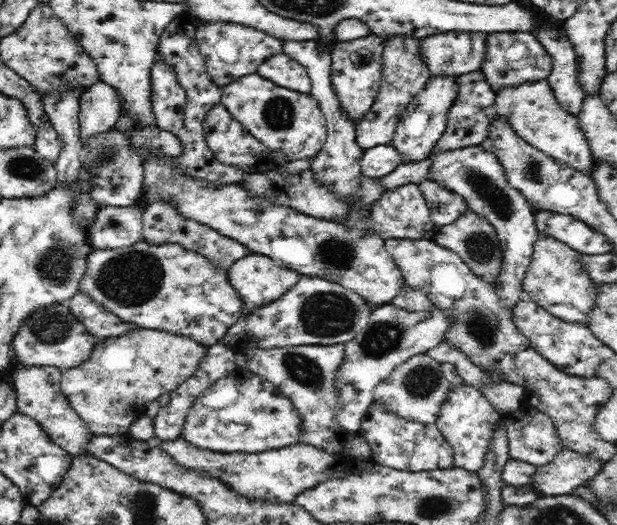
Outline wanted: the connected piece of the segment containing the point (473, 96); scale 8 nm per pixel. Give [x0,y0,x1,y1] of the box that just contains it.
[430,69,496,158]

